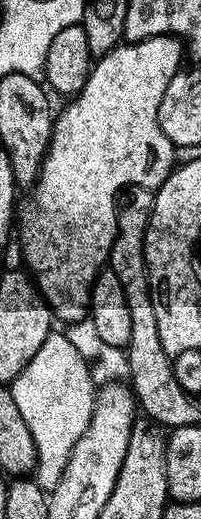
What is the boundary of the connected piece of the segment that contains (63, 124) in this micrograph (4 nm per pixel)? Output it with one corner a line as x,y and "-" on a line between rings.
152,37
146,41
131,41
122,43
116,49
110,51
109,54
100,58
90,68
87,83
68,102
69,105
65,110
56,114
53,122
53,134
49,140
49,150
45,152
45,158
41,164
41,172
38,173
36,182
31,190
33,198
29,201
29,210
25,213
25,218
20,218
19,229
21,225
21,253
25,256
23,262
24,268
33,279
41,298
45,300
45,304
49,306
54,318
58,322
70,323
83,320
87,317
89,311
89,300
93,298
93,284
95,279
100,275
102,269
106,268
109,260
109,252
111,251
111,243
115,243
115,235
117,234
117,203
119,194
126,187
131,185
147,185
156,187
164,183
165,180
172,175
175,168
175,160
173,161
173,153
175,154
175,146
171,143
171,139
167,139
167,135
163,135
163,127
159,127
159,102
163,99
163,91
167,91
167,83
171,83
171,79
182,68
181,65
181,49
183,53
183,45
178,38

